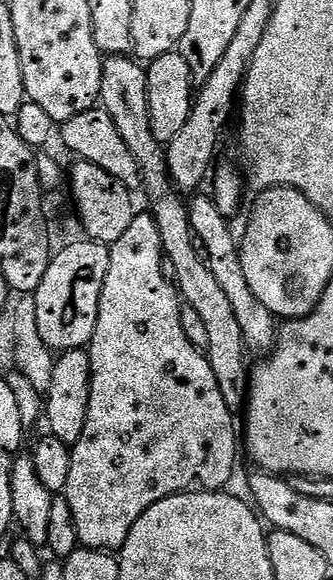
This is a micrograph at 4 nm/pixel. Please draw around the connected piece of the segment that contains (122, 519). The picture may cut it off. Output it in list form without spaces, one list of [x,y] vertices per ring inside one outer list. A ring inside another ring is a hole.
[[[134,214],[127,233],[119,237],[109,247],[109,268],[103,281],[103,293],[99,297],[99,317],[95,325],[93,339],[87,348],[91,361],[91,389],[87,405],[87,421],[83,433],[77,443],[71,447],[71,473],[67,476],[67,485],[63,492],[65,503],[69,506],[69,515],[73,518],[73,527],[77,530],[77,543],[82,548],[91,550],[120,552],[121,546],[127,541],[127,533],[131,533],[131,525],[151,509],[159,501],[172,495],[181,495],[185,491],[220,491],[228,488],[233,479],[233,470],[237,467],[237,451],[239,455],[239,427],[233,424],[234,412],[229,410],[227,401],[223,401],[223,393],[219,393],[219,381],[215,381],[215,372],[209,364],[209,357],[200,351],[191,341],[187,341],[187,333],[183,333],[181,309],[183,300],[174,284],[163,277],[161,272],[161,238],[156,221],[152,214]]]

